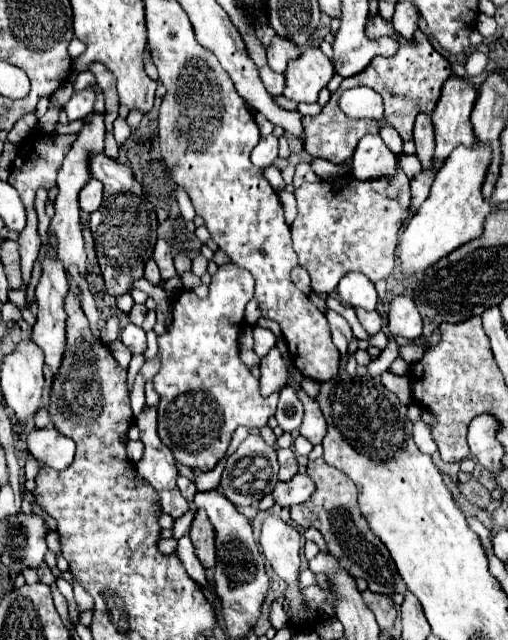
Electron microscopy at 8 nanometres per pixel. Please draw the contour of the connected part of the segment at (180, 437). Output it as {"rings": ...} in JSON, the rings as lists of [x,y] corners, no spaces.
{"rings":[[[226,263],[212,277],[208,297],[200,299],[194,291],[180,291],[174,297],[174,321],[170,329],[158,337],[158,355],[162,359],[162,367],[152,379],[154,389],[160,395],[158,435],[164,441],[164,445],[172,451],[174,459],[186,467],[212,471],[216,463],[226,455],[236,427],[264,427],[276,411],[278,393],[262,397],[258,391],[258,379],[240,359],[238,333],[244,325],[244,307],[252,299],[252,295],[254,277],[246,269],[236,267],[234,263]]]}

